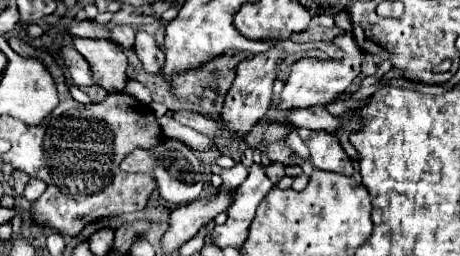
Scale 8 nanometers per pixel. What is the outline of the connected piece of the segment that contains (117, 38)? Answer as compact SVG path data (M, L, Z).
M115 26L111 30L111 40L123 48L133 48L135 44L135 30L131 26Z

